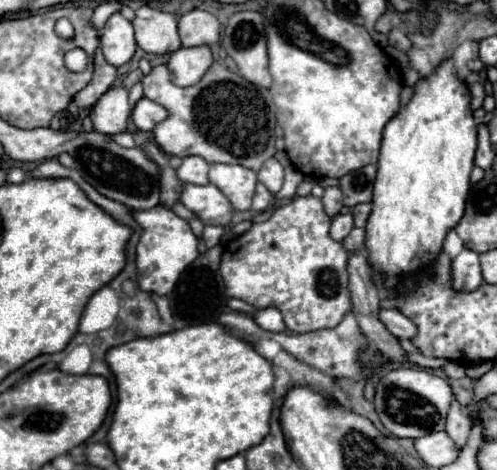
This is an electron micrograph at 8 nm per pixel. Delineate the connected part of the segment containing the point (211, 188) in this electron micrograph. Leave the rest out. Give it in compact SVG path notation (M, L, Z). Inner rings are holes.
M185 183L181 191L181 203L187 209L191 209L203 223L209 225L227 227L233 217L229 199L211 183L209 185Z

